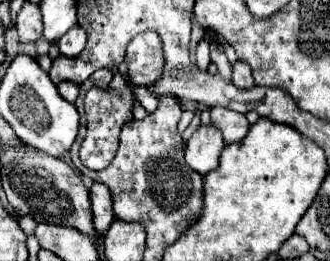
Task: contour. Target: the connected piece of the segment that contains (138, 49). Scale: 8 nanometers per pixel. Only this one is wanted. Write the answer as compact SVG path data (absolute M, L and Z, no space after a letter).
M155 32L137 34L127 46L125 62L133 84L147 86L151 82L157 82L163 70L163 48L159 36Z

